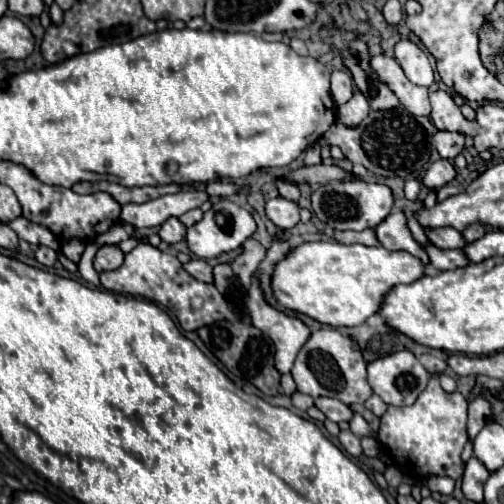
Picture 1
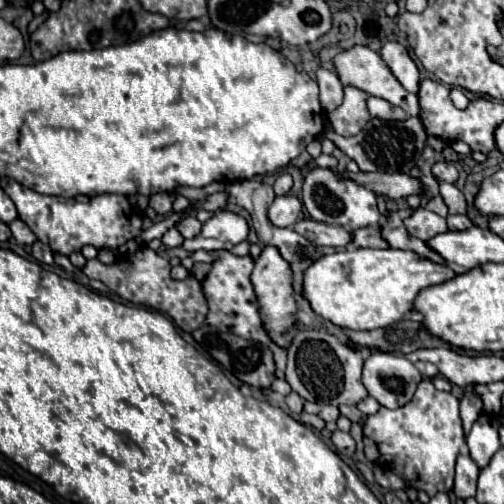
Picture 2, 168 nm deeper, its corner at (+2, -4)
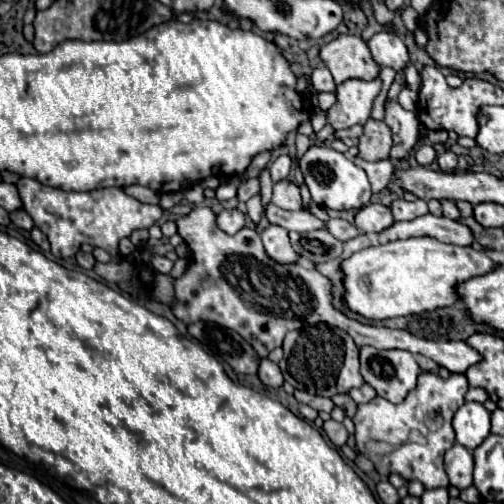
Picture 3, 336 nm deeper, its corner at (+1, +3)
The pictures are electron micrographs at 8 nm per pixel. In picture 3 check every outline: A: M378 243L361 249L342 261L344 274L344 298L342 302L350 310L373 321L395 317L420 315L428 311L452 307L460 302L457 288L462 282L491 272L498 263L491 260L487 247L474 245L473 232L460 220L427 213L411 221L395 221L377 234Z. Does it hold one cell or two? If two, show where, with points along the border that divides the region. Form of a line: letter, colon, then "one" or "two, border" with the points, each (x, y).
A: two, border (377, 243), (385, 243), (394, 239), (412, 236), (428, 236), (449, 243), (473, 245)

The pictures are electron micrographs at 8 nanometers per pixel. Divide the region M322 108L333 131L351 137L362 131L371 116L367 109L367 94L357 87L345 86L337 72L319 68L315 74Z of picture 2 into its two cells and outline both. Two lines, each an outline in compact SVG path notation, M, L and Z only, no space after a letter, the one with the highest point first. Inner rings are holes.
M319 68L315 75L315 80L318 82L322 108L325 113L332 113L332 111L338 109L343 103L343 89L345 85L340 81L340 76L338 76L337 72Z
M345 86L343 103L329 113L327 120L332 124L333 131L339 135L351 137L362 131L371 116L367 109L367 94L357 87Z

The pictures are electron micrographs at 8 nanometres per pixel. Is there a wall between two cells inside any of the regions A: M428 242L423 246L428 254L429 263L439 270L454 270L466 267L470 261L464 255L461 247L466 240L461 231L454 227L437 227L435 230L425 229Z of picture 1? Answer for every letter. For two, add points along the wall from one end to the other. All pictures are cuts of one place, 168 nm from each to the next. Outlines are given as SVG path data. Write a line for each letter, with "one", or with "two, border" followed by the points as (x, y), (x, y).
A: two, border (429, 242), (445, 249), (460, 249)

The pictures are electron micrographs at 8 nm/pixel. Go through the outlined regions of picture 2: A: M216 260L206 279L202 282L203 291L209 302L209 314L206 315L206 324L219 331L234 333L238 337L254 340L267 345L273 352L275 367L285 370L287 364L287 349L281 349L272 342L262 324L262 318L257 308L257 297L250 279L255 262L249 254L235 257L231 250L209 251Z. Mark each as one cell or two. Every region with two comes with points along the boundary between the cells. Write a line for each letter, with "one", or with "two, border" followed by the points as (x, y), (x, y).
A: one

